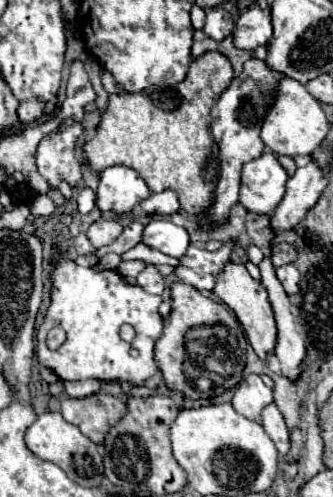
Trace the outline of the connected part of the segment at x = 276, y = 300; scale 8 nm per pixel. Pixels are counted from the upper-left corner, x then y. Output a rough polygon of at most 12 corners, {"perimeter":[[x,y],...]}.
{"perimeter":[[268,256],[260,272],[278,326],[282,376],[298,380],[308,340]]}

